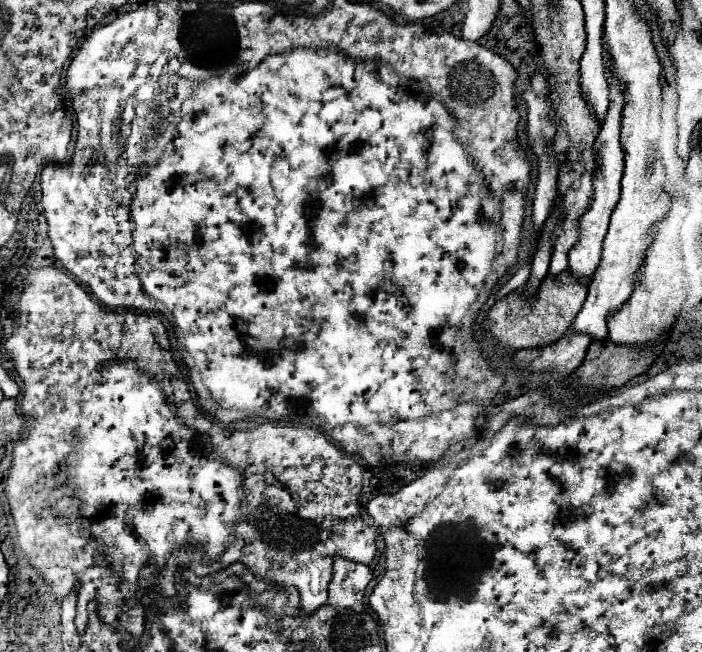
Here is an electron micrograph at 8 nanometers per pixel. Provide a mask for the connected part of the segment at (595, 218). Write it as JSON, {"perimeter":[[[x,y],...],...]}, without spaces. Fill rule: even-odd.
{"perimeter":[[[604,48],[604,58],[606,58],[606,74],[610,80],[610,108],[606,114],[606,120],[602,124],[602,130],[596,138],[594,150],[596,150],[596,170],[594,170],[594,200],[590,204],[590,208],[586,210],[586,214],[580,220],[580,240],[576,244],[576,248],[570,250],[568,258],[570,258],[570,272],[576,280],[586,280],[590,282],[594,272],[598,270],[600,264],[600,256],[602,256],[602,242],[604,236],[608,232],[608,220],[610,214],[614,210],[614,206],[620,200],[620,178],[622,178],[622,170],[624,170],[624,154],[620,148],[620,112],[622,112],[622,88],[618,86],[616,80],[612,80],[610,74],[610,64],[608,64],[608,52]]]}

